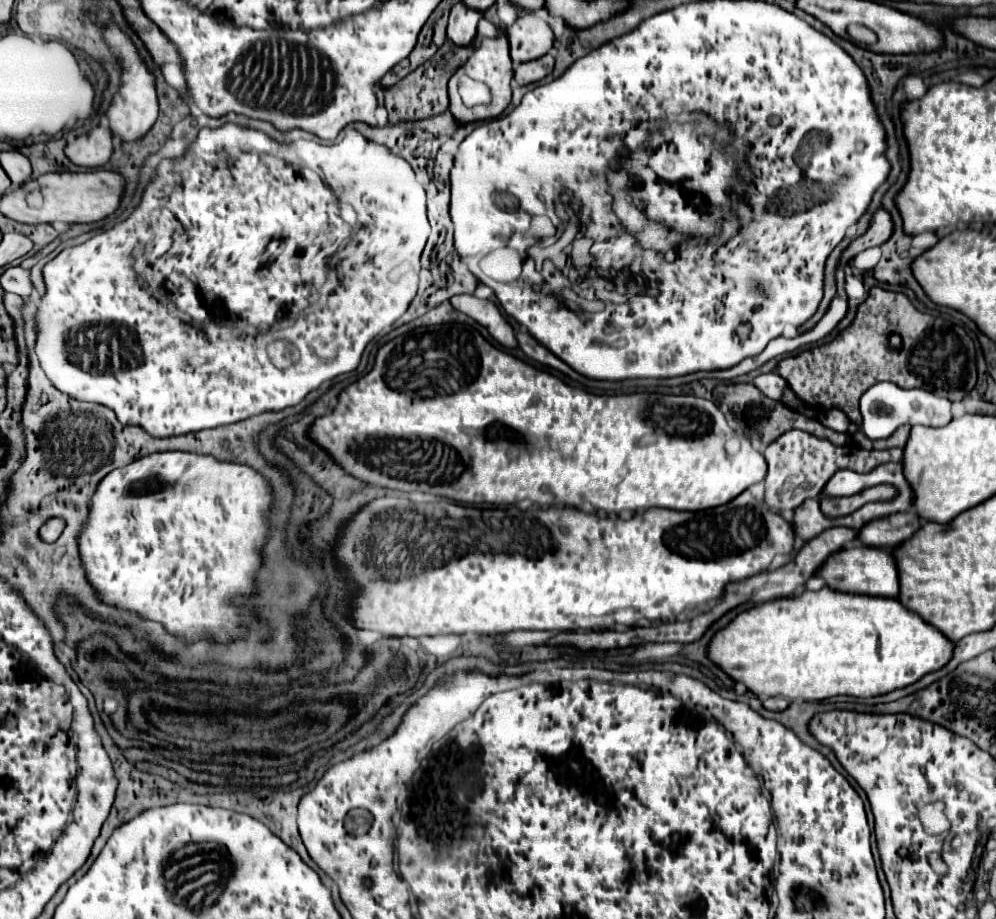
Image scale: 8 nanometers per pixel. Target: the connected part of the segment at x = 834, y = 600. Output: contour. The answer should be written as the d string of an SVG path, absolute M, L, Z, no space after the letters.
M822 588L818 592L810 592L806 590L802 596L796 598L780 598L780 600L772 600L766 604L758 604L752 610L746 610L742 614L738 614L724 630L720 630L708 648L708 656L712 662L716 662L726 674L730 674L736 682L744 682L748 686L748 690L752 690L758 696L784 696L784 698L804 698L804 700L826 700L830 696L854 696L854 698L874 698L874 696L882 696L888 694L892 690L910 686L914 682L918 682L922 676L936 672L940 668L944 668L954 654L954 642L950 642L938 628L934 628L932 624L928 624L924 618L920 618L920 614L908 610L906 606L902 606L898 600L894 598L882 598L882 596L864 596L864 594L848 594L848 592L838 592L832 588Z

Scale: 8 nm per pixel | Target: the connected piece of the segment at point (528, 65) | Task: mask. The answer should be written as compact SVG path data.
M544 54L542 58L530 60L530 62L522 62L514 68L514 78L518 84L532 84L542 80L544 76L548 76L554 68L554 58L550 54Z

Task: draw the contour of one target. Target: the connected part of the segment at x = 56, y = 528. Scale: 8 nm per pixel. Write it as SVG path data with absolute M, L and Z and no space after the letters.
M50 518L42 528L40 528L40 538L46 542L46 544L52 544L58 540L58 536L62 534L64 530L64 520L60 518Z

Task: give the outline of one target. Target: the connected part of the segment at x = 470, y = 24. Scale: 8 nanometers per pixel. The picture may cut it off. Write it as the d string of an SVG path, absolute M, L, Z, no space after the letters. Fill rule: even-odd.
M460 2L452 8L450 12L450 20L448 20L448 38L456 44L456 46L468 46L474 36L476 36L476 26L478 20L482 18L480 12L476 10L468 10L466 6L462 6Z

